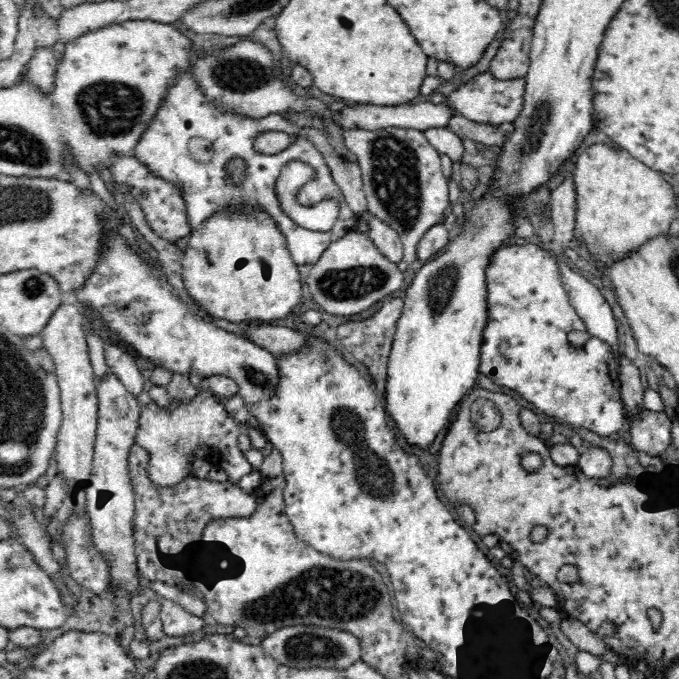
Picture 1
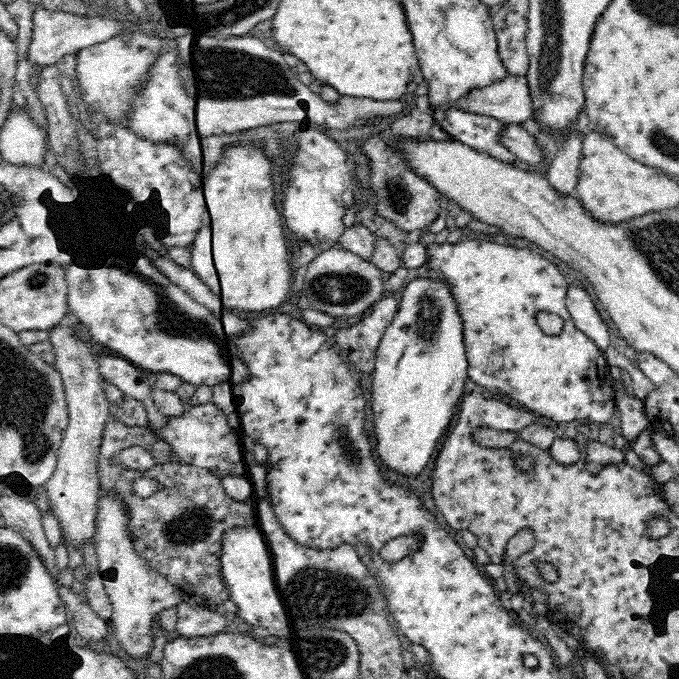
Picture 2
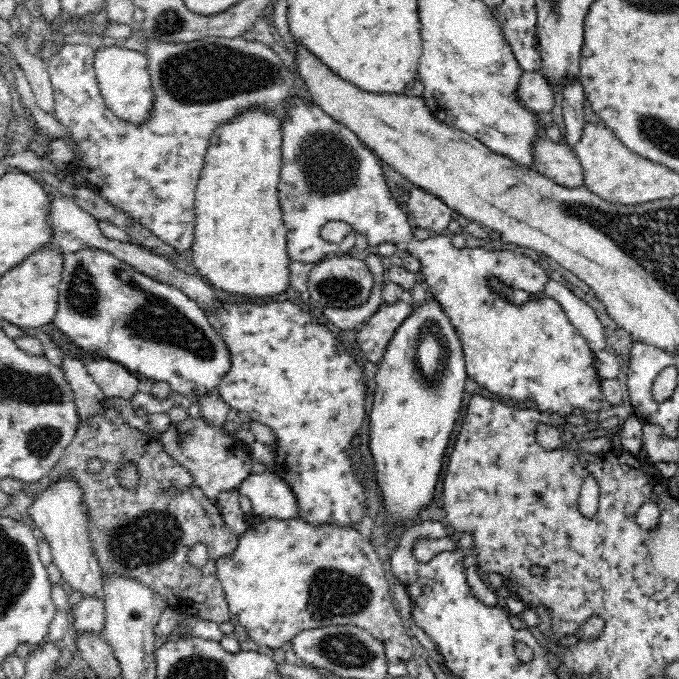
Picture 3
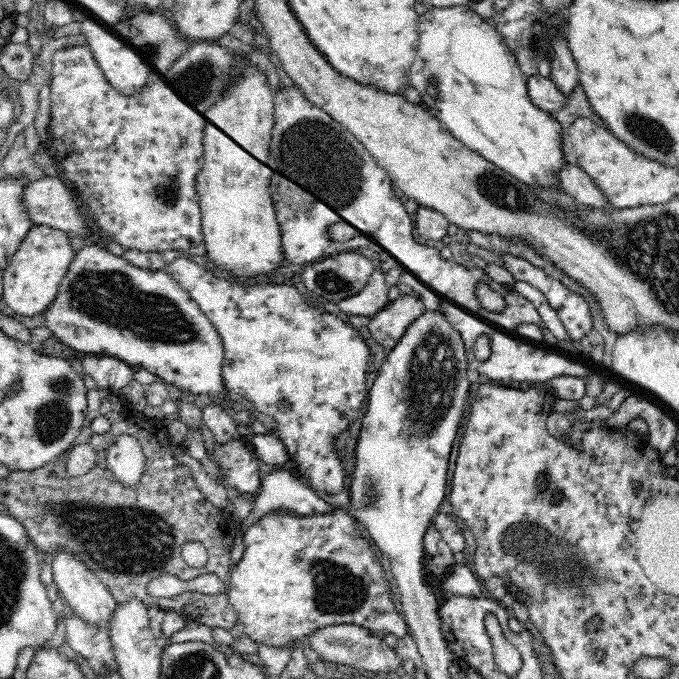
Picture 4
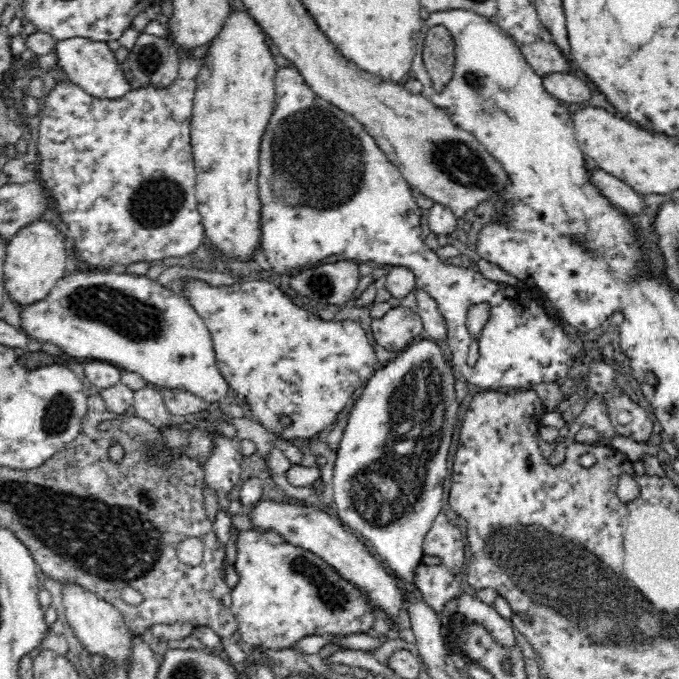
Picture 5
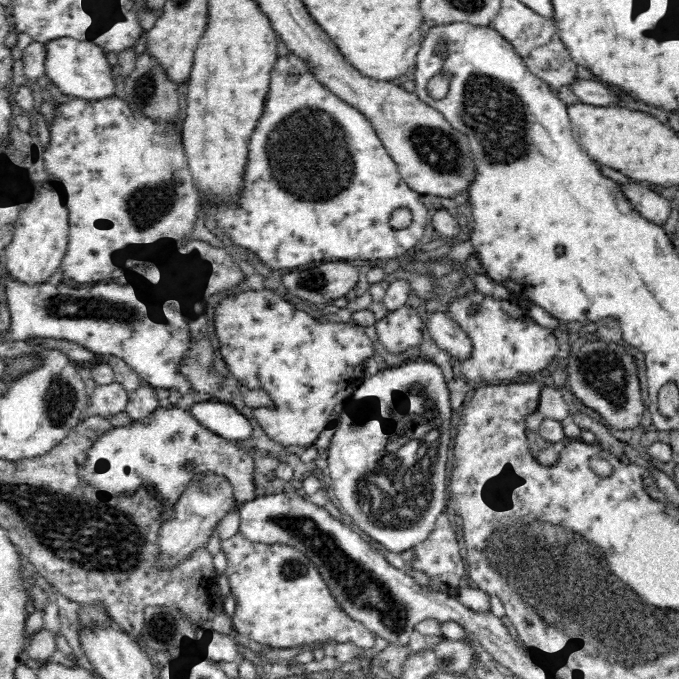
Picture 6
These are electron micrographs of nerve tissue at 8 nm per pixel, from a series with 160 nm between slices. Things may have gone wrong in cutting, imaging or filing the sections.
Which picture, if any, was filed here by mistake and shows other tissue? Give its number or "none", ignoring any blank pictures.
none

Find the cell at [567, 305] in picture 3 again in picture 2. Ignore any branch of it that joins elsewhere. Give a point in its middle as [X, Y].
[583, 309]

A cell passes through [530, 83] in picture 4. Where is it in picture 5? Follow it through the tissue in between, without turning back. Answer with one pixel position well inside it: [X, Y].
[566, 87]

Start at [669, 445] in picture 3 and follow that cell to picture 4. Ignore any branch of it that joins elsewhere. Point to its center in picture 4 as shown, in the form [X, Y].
[664, 431]

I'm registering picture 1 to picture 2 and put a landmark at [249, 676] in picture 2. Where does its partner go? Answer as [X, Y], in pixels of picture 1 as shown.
[236, 678]

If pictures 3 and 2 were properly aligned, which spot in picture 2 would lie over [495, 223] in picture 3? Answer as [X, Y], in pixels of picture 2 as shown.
[490, 224]

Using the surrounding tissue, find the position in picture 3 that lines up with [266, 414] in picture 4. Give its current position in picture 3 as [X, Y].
[261, 421]

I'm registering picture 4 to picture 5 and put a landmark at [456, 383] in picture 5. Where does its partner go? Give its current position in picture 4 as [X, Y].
[463, 373]

